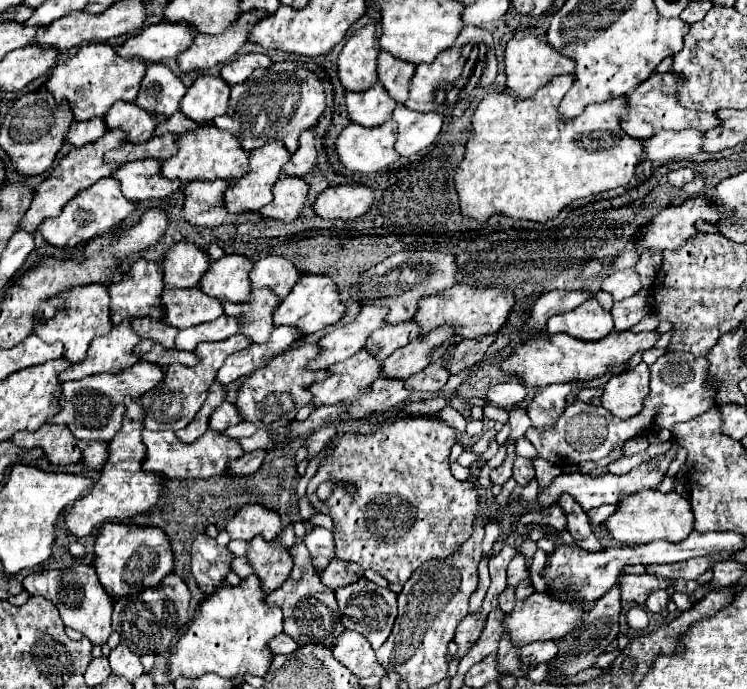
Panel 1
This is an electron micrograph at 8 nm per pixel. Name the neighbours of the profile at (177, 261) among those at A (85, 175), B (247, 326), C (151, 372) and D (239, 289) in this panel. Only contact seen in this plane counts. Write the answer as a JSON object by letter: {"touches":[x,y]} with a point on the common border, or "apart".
{"A":"apart","B":"apart","C":"apart","D":{"touches":[204,273]}}

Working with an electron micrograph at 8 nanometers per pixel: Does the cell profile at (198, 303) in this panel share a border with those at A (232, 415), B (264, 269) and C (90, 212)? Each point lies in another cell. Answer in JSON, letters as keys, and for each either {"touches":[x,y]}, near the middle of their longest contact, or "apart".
{"A":"apart","B":"apart","C":"apart"}

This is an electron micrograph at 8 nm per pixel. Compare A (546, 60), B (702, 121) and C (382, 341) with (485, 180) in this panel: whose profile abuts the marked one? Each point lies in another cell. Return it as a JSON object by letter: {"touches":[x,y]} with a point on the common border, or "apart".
{"A":{"touches":[537,90]},"B":{"touches":[620,125]},"C":"apart"}

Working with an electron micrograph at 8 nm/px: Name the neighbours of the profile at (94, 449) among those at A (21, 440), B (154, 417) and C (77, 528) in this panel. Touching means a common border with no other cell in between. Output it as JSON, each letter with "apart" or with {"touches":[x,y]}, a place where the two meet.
{"A":{"touches":[79,449]},"B":"apart","C":{"touches":[106,457]}}

